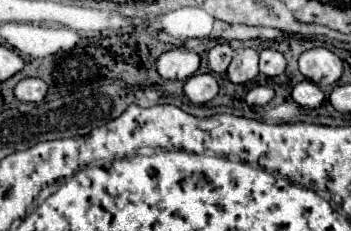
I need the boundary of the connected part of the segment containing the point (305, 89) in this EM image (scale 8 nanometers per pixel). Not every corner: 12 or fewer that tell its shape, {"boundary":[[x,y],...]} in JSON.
{"boundary":[[314,82],[294,86],[292,98],[302,108],[318,108],[324,94]]}

